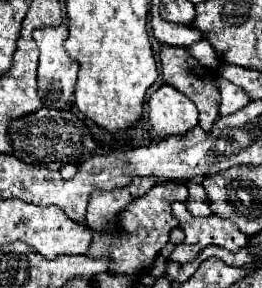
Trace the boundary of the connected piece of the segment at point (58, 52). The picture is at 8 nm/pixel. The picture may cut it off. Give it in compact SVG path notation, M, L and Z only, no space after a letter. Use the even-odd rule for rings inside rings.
M56 25L56 27L38 27L32 33L38 49L40 49L40 63L38 63L38 93L42 97L42 103L46 107L56 107L64 109L74 93L74 83L76 83L76 73L78 73L78 63L70 59L70 55L64 49L64 39L68 37L68 27L66 25Z

